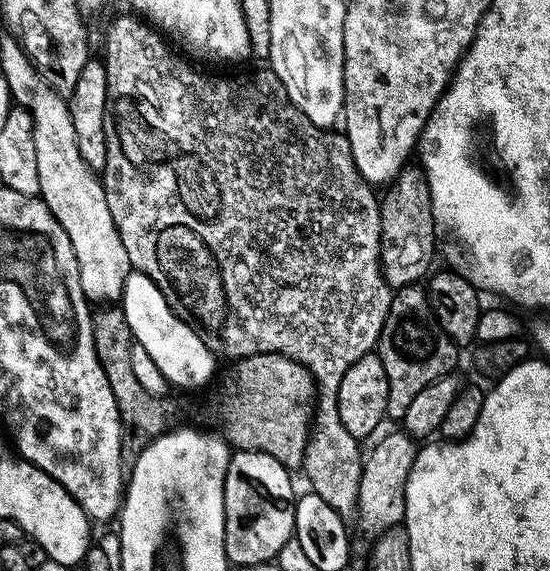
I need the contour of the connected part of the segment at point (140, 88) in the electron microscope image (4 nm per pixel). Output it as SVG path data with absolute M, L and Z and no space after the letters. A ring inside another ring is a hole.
M121 17L113 26L109 29L109 34L105 37L105 57L103 56L103 64L106 71L106 99L108 101L107 117L111 122L111 136L106 143L106 165L103 172L100 174L101 184L105 187L105 198L107 199L107 211L111 211L111 219L115 221L115 227L119 231L119 239L123 241L123 251L127 251L127 259L130 266L138 273L146 273L146 275L154 281L159 287L159 291L167 299L169 308L172 309L173 314L178 317L179 320L185 321L195 329L195 321L191 317L191 313L187 315L187 311L183 311L181 307L185 307L183 303L177 303L177 299L171 295L175 291L171 291L171 285L163 285L163 281L167 281L167 277L171 275L161 259L159 259L159 251L155 251L155 247L159 245L169 245L169 239L167 243L163 243L161 235L167 231L167 229L173 229L173 227L181 227L189 233L193 233L195 237L199 239L205 239L207 241L207 229L205 231L199 231L199 223L201 223L201 203L203 201L197 201L197 211L191 209L187 205L187 201L183 199L183 193L181 193L181 173L179 173L179 167L177 165L179 161L193 161L193 169L201 169L205 171L209 177L211 177L211 183L213 183L213 189L211 195L213 195L213 207L209 213L217 213L217 209L223 207L223 203L231 203L231 207L227 205L227 209L231 209L233 213L233 195L237 195L235 199L235 205L245 213L249 215L249 223L253 225L253 229L245 229L245 225L241 227L239 225L239 233L245 235L247 231L247 241L245 241L245 251L243 255L237 255L239 257L239 267L233 269L235 273L235 287L237 287L237 293L239 293L239 303L241 303L241 315L239 315L239 323L237 323L237 331L235 331L235 321L231 317L231 323L229 323L229 329L225 331L225 339L227 339L227 351L231 351L231 359L240 359L243 357L249 357L253 353L282 353L287 355L291 359L295 359L295 363L299 363L303 367L307 367L307 371L311 371L313 376L313 383L317 386L317 396L315 398L315 408L313 411L313 423L309 431L309 442L305 448L305 464L303 466L303 474L309 480L308 488L312 492L319 495L319 499L328 501L330 503L338 503L337 501L349 501L349 503L356 502L359 495L359 479L361 478L361 463L363 460L363 449L360 449L358 438L351 435L351 431L347 431L347 427L343 427L343 419L339 419L339 383L343 383L343 375L347 375L347 367L351 367L351 363L355 363L365 353L374 352L376 343L381 337L383 331L383 323L387 319L389 314L389 308L393 302L394 290L389 284L385 282L385 276L381 273L381 202L378 194L374 191L374 188L368 181L363 179L363 175L355 167L353 162L353 156L351 155L351 147L349 141L345 137L344 132L337 131L337 133L331 133L328 128L322 128L320 125L313 125L311 119L307 119L307 115L303 115L303 111L299 111L299 107L295 107L291 103L291 99L287 95L287 87L283 87L283 83L273 74L272 68L264 67L258 73L253 73L250 77L208 77L205 73L200 73L193 65L188 65L187 62L181 61L175 57L172 57L173 53L169 50L170 42L166 40L164 36L152 24L146 23L144 20L133 17ZM121 101L129 101L133 111L137 113L137 117L151 129L155 131L157 135L151 135L149 139L157 141L157 143L149 143L151 151L147 155L143 155L141 159L137 159L137 151L141 151L147 141L147 137L143 141L133 141L135 137L123 137L125 141L121 141L121 123L119 123L119 109L117 105ZM131 141L133 141L133 157L129 153L129 149L125 151L123 143L127 147L131 147Z

